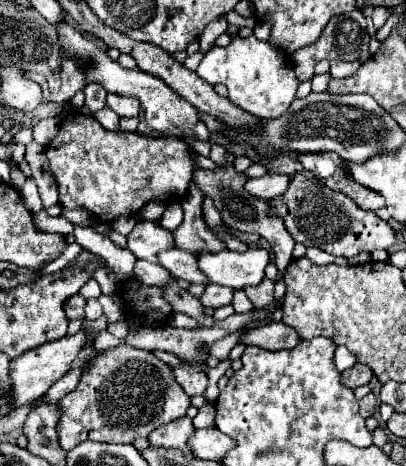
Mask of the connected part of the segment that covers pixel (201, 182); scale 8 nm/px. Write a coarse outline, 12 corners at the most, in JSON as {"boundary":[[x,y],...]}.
{"boundary":[[233,153],[213,171],[193,169],[225,225],[269,241],[283,273],[295,241],[281,217],[245,191]]}

